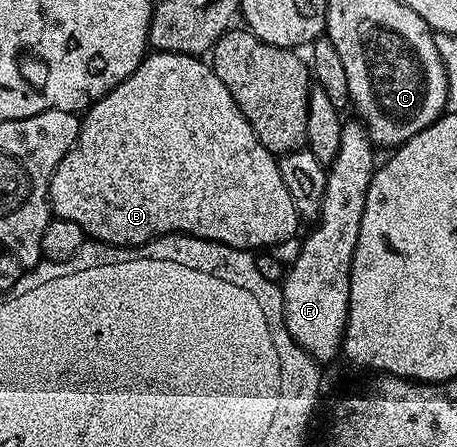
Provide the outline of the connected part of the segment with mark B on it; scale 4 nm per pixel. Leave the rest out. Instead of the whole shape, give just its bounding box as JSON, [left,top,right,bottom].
[49,52,299,252]

